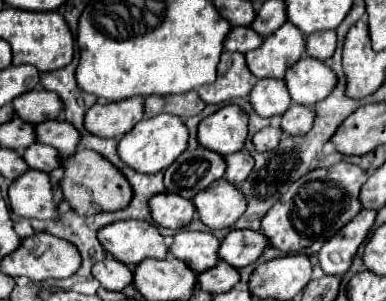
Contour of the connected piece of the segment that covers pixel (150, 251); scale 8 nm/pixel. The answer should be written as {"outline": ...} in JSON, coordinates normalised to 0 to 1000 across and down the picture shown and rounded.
{"outline":[[[301,734],[254,767],[264,827],[332,887],[373,860],[425,860],[435,821],[394,741],[378,734]]]}

